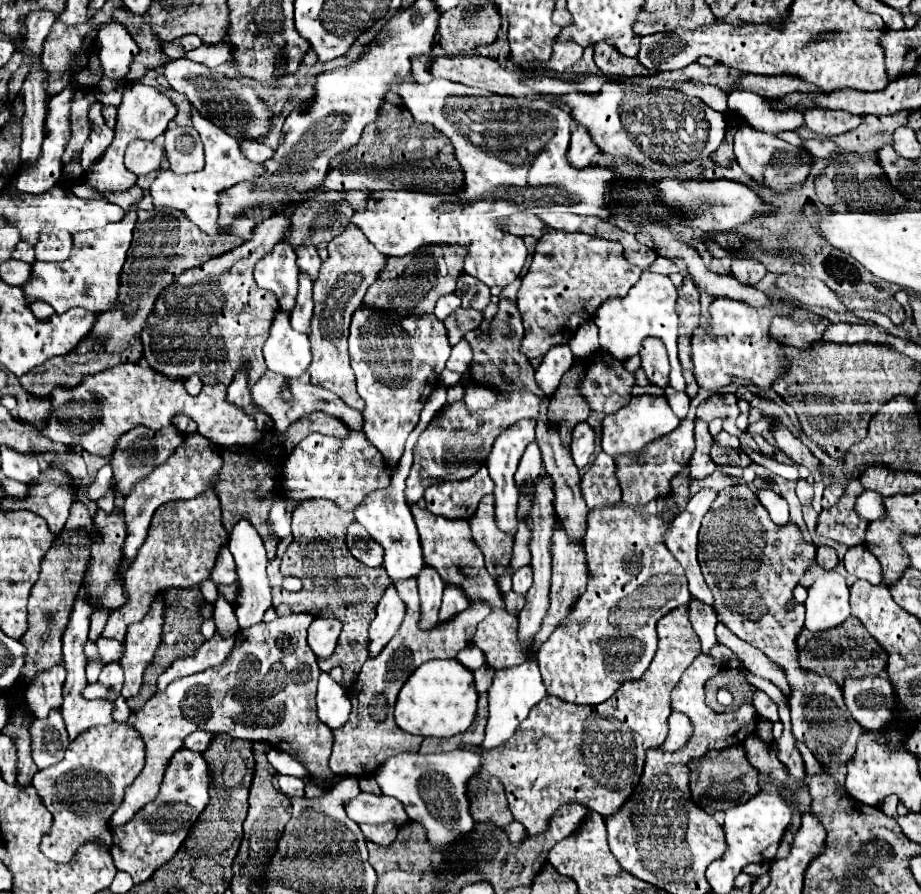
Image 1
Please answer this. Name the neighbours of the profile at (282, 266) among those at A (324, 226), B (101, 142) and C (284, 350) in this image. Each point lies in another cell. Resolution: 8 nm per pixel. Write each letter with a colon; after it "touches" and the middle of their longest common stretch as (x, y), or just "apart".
A: touches (289, 242)
B: apart
C: touches (284, 309)

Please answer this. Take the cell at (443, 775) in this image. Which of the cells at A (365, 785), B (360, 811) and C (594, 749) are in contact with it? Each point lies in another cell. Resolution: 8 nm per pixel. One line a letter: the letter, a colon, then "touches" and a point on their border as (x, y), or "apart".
A: touches (377, 784)
B: touches (400, 804)
C: touches (480, 758)

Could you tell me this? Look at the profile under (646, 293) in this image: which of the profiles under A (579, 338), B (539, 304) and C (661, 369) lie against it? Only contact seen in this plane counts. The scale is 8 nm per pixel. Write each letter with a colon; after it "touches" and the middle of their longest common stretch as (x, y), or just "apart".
A: touches (598, 332)
B: touches (617, 296)
C: touches (666, 354)

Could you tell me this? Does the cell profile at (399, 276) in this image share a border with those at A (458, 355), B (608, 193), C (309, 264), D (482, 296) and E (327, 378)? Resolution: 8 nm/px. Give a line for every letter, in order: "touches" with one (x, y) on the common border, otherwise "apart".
A: apart
B: touches (411, 252)
C: apart
D: touches (456, 281)
E: touches (375, 280)

